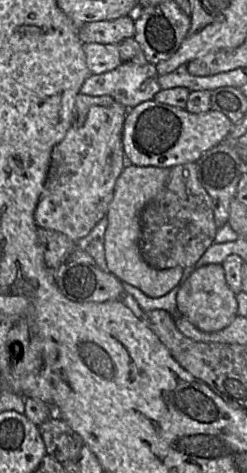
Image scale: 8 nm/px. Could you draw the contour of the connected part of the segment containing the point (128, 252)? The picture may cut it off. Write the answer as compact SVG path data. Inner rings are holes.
M127 164L116 180L113 198L106 213L108 225L104 235L104 250L108 271L121 282L132 285L153 298L170 292L179 284L184 272L184 268L179 266L170 269L150 267L140 250L142 212L163 190L169 173L170 168Z

